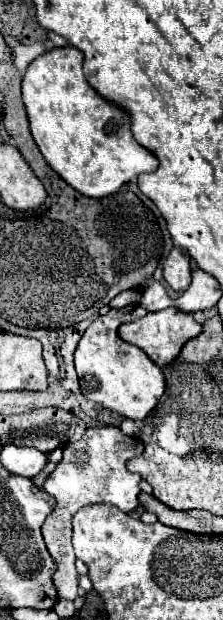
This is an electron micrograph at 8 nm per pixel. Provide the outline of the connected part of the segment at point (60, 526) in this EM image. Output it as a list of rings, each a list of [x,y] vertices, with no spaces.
[[[88,427],[86,433],[66,443],[64,457],[52,475],[46,479],[44,489],[56,499],[56,509],[42,525],[44,543],[48,553],[56,563],[54,571],[54,587],[58,589],[60,599],[76,599],[78,595],[78,573],[74,567],[74,549],[72,549],[72,517],[74,513],[88,503],[112,503],[124,513],[130,513],[138,507],[140,479],[138,475],[126,469],[126,463],[144,451],[144,443],[140,439],[124,435],[118,427]]]

